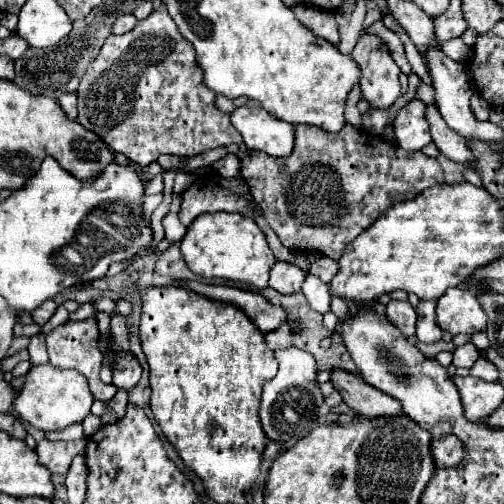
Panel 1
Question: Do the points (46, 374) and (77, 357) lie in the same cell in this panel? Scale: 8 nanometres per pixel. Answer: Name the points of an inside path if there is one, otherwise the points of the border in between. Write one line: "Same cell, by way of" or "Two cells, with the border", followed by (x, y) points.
Two cells, with the border (49, 363), (56, 368), (77, 370), (80, 374), (83, 374), (95, 399)

